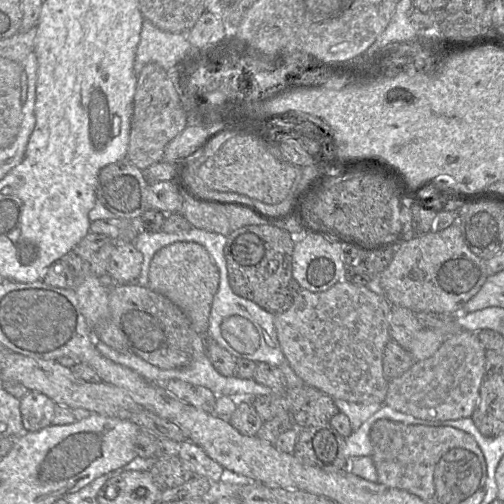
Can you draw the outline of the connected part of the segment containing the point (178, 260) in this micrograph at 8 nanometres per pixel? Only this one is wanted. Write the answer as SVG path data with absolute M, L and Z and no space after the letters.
M176 242L158 250L149 267L149 288L177 305L193 329L206 335L210 310L219 286L219 270L206 249L195 242Z

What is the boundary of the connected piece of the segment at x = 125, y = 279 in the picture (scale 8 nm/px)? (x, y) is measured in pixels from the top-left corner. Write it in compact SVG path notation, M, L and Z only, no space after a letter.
M116 242L110 257L108 273L115 284L136 284L142 262L143 255L133 242Z

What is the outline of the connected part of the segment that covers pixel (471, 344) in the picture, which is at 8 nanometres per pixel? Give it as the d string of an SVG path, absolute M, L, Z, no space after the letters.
M463 330L446 337L430 358L415 361L401 376L388 382L385 405L422 420L456 420L472 416L485 378L485 353L477 332Z

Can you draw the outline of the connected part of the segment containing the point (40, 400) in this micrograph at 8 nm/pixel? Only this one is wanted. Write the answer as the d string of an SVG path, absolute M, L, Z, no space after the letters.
M30 391L20 401L25 432L38 432L52 424L56 404L47 396Z

